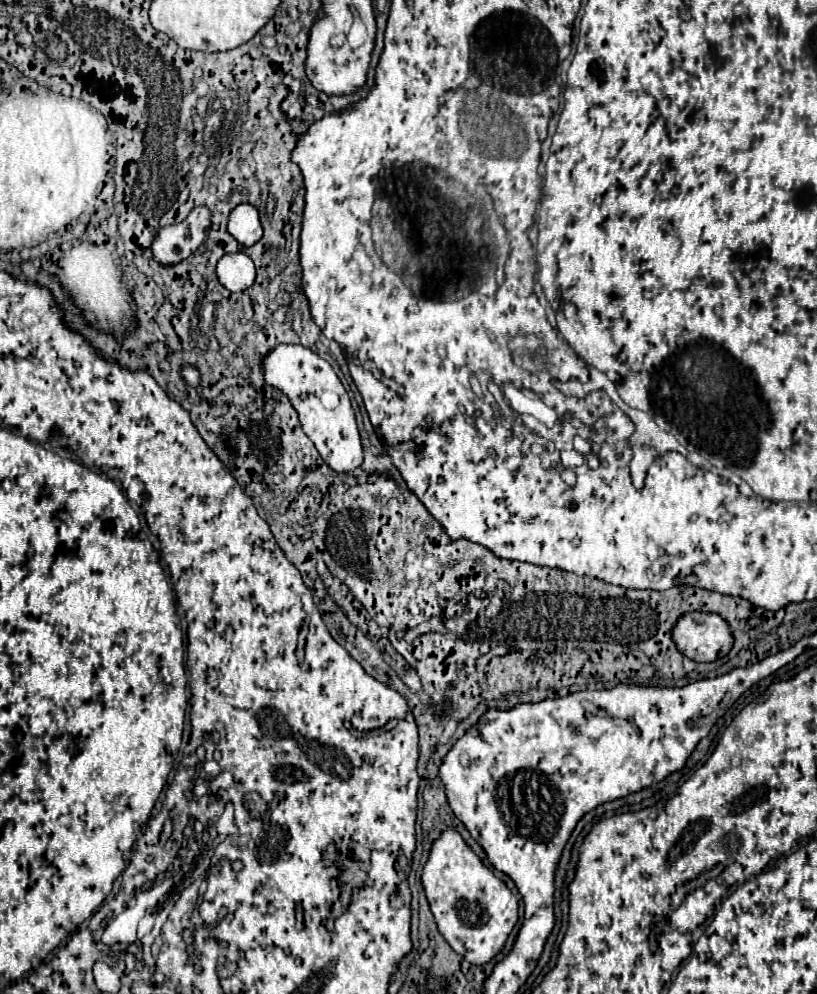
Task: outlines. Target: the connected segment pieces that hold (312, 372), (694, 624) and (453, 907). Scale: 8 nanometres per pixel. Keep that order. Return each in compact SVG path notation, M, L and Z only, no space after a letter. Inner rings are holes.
M278 345L264 357L266 383L280 389L298 411L304 433L314 441L320 457L338 473L354 471L362 465L362 443L356 427L356 415L348 393L338 375L316 353L302 345Z
M696 611L680 617L672 637L678 649L698 663L726 657L734 647L730 625L716 613Z
M446 829L432 845L422 871L422 885L438 931L468 963L478 967L486 965L504 949L506 939L518 921L518 901L506 883L464 843L460 833Z

